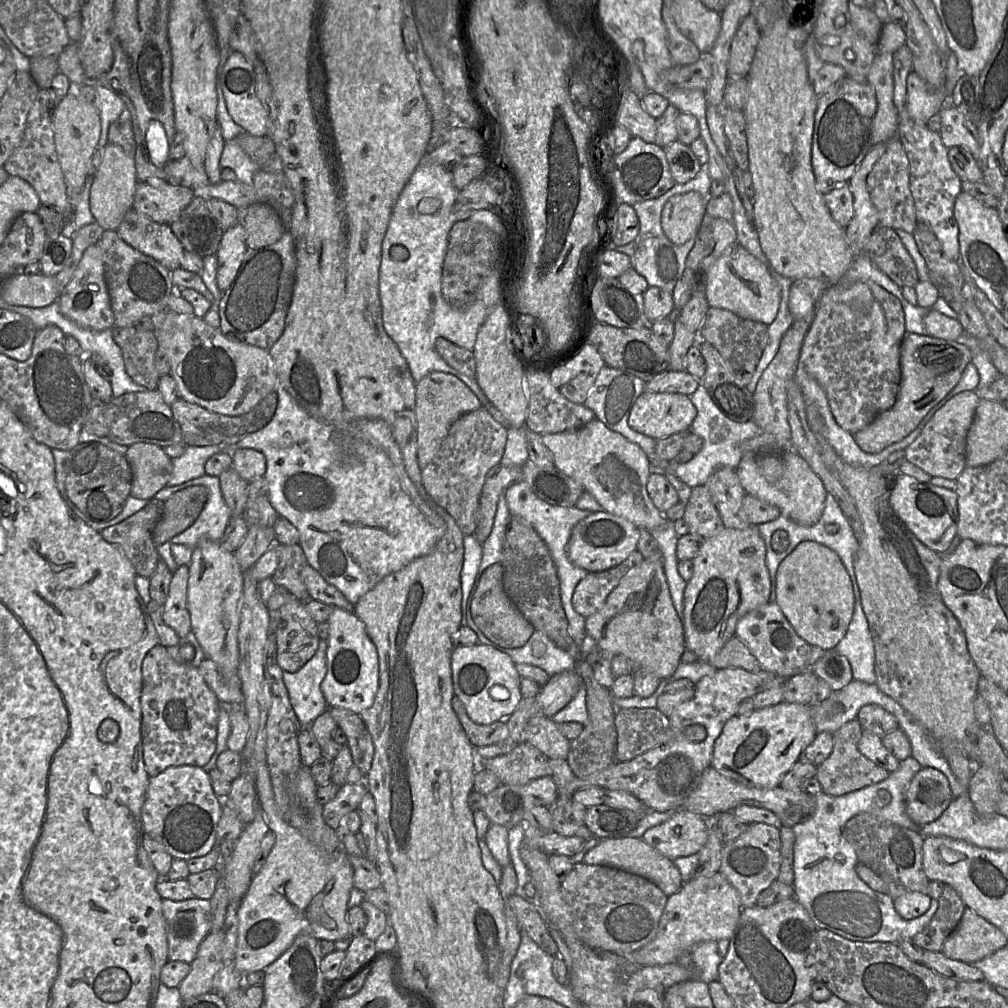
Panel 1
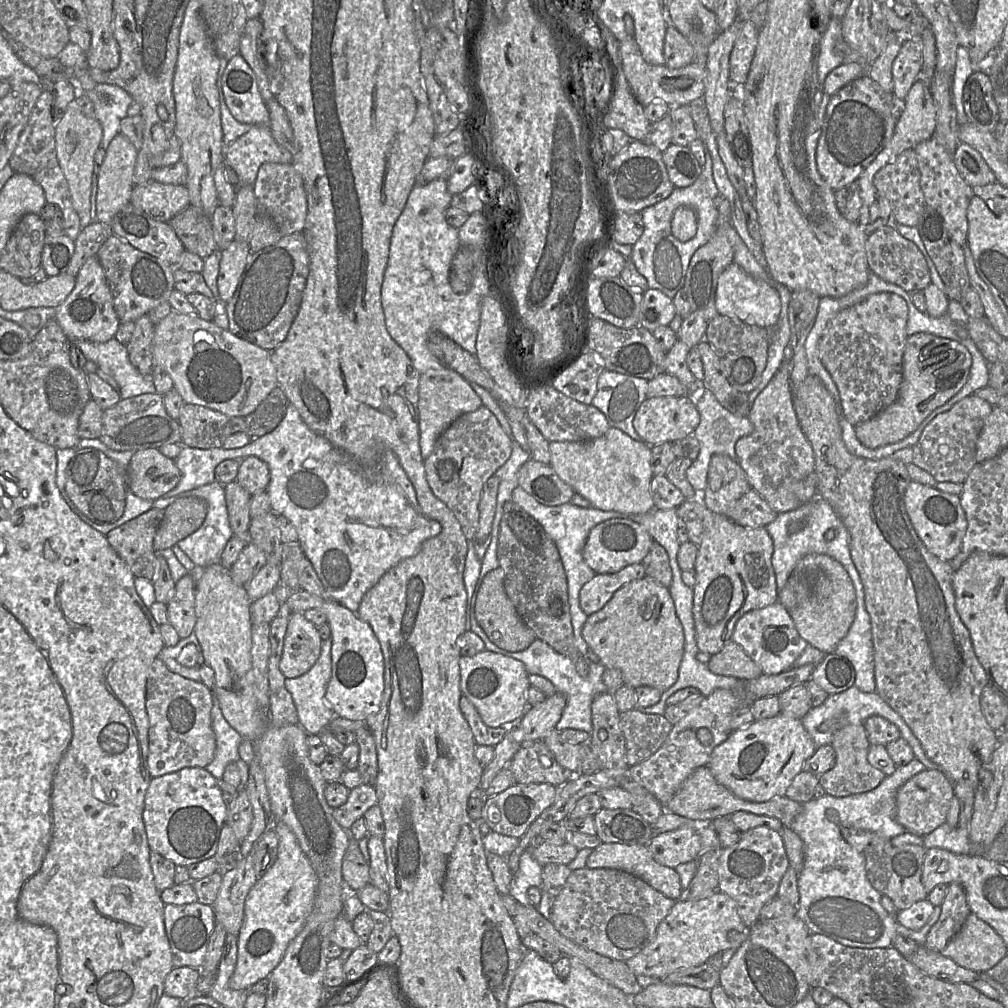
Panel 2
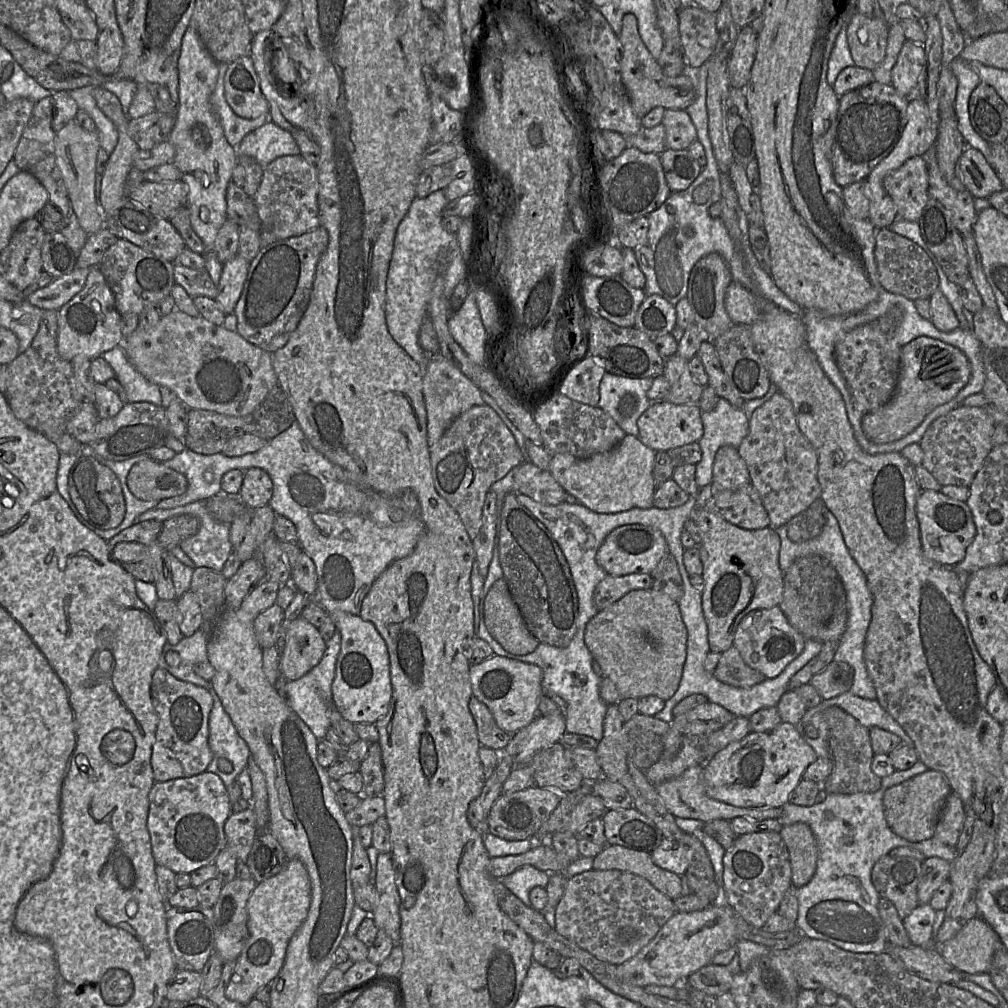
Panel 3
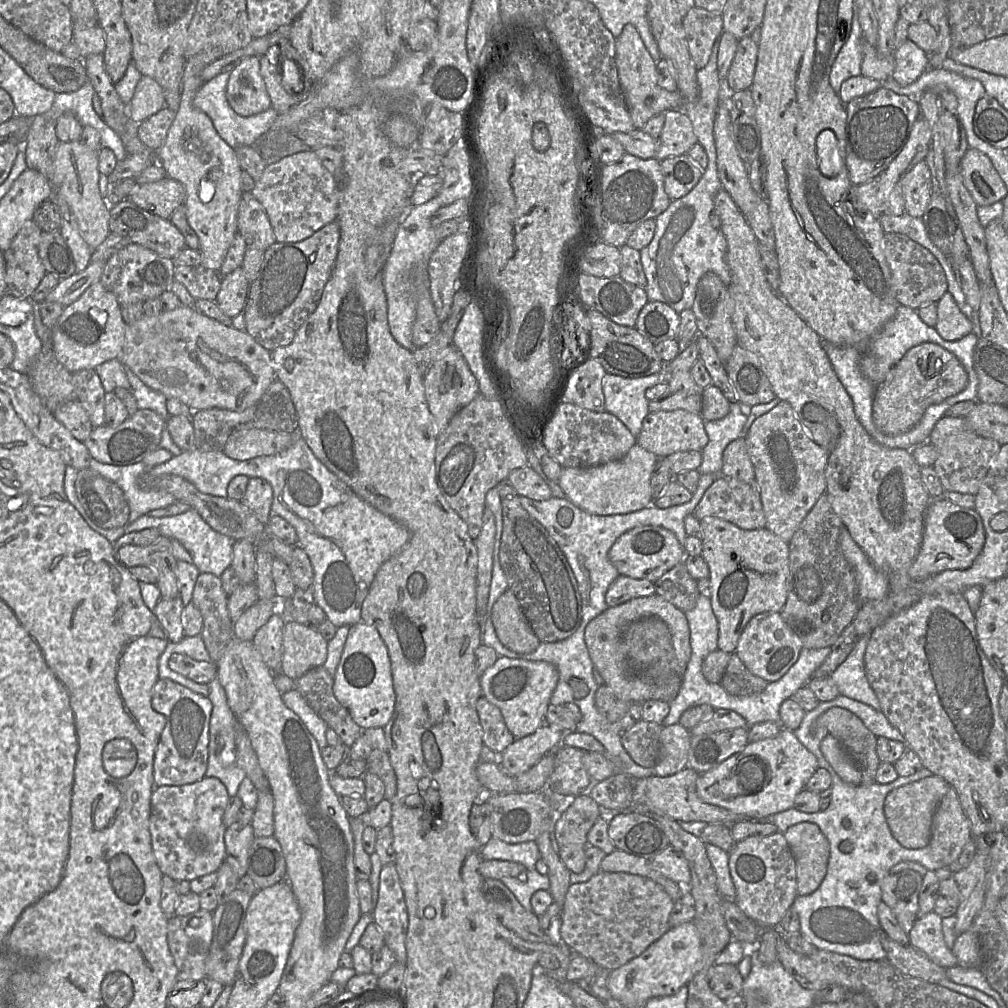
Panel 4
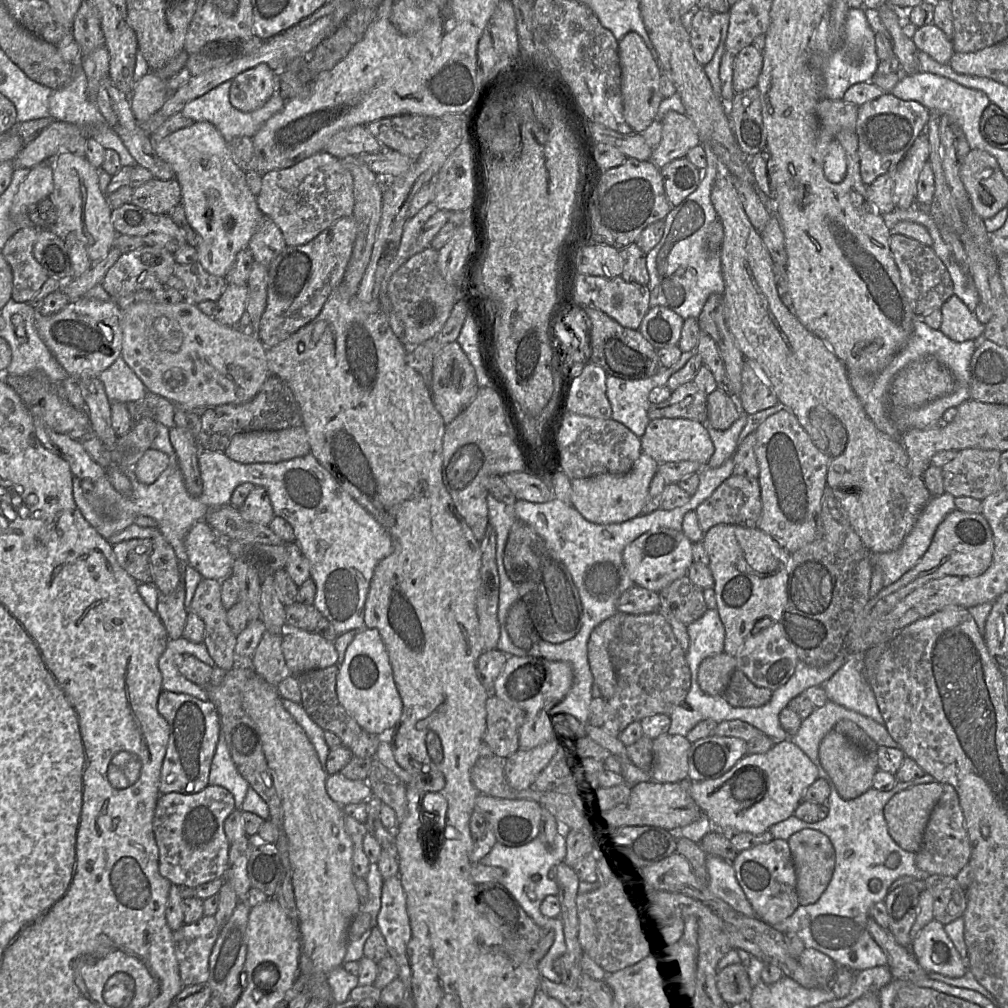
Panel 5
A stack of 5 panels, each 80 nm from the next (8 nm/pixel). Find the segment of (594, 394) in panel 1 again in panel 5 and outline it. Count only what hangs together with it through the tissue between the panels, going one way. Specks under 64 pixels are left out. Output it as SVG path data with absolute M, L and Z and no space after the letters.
M695 352L683 353L677 363L669 368L661 367L651 377L644 379L622 379L607 375L606 395L611 405L612 419L622 423L641 438L649 423L648 409L650 391L663 387L671 375L681 369Z

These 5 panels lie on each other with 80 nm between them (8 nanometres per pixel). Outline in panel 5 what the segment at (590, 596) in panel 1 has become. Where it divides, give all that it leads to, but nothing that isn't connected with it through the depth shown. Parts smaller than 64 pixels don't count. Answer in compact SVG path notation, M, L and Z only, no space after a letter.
M638 585L624 591L616 601L617 611L628 615L656 613L660 607L659 593Z

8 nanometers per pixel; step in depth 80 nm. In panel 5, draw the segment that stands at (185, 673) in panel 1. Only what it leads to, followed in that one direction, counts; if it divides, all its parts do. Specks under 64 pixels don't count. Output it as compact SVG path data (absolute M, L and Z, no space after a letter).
M162 690L157 709L169 725L169 741L163 760L159 791L194 794L209 785L209 773L220 735L220 718L209 700L202 701L185 693Z

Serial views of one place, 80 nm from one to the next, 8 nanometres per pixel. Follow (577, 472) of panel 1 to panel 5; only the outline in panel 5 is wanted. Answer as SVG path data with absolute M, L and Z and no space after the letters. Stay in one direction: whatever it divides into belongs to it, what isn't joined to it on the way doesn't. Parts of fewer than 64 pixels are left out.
M642 452L630 471L625 474L600 474L572 479L571 505L586 520L595 524L622 523L641 515L658 465L652 457Z

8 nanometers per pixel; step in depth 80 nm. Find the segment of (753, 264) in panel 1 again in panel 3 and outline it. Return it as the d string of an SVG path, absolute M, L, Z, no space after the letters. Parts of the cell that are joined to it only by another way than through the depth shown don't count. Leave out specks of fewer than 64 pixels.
M732 280L725 293L725 308L733 324L750 326L758 320L763 300L767 299Z

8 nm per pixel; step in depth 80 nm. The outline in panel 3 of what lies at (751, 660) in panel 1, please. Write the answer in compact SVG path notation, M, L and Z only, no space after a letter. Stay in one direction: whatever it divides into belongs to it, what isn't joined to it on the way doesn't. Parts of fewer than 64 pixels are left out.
M734 645L721 653L713 674L719 681L738 688L748 688L766 679L762 673L743 661Z

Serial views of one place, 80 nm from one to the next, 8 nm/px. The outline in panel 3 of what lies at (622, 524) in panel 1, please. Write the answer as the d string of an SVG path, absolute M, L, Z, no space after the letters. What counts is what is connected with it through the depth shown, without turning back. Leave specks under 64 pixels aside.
M630 524L620 526L609 533L597 551L596 561L611 576L633 573L650 575L667 553L667 542L659 530L641 524Z

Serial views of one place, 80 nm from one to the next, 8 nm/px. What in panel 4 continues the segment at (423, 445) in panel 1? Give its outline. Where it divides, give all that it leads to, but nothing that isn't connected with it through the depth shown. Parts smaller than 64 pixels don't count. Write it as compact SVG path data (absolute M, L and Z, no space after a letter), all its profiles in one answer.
M450 346L431 365L423 377L425 397L429 410L435 418L438 434L448 426L452 417L480 395L476 378L472 374L461 352Z

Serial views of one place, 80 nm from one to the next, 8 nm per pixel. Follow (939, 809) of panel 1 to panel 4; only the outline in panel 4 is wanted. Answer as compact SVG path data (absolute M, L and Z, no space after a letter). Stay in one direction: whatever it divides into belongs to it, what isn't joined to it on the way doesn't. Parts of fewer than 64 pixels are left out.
M932 774L891 790L884 800L884 814L893 837L907 849L920 849L929 844L933 814L950 785Z

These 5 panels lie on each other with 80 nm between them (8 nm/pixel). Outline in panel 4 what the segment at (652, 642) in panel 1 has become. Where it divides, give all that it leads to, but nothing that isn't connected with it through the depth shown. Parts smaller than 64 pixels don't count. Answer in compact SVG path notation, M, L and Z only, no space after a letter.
M658 594L634 598L621 605L609 607L586 627L585 643L589 656L594 668L602 676L604 684L611 688L615 696L615 702L621 700L642 703L651 699L665 700L664 702L666 702L671 701L679 690L679 676L667 677L662 680L642 680L640 677L634 676L627 671L626 645L622 638L622 632L631 623L650 616L659 617L667 624L671 633L675 656L681 668L681 673L683 673L691 657L688 621L684 612Z

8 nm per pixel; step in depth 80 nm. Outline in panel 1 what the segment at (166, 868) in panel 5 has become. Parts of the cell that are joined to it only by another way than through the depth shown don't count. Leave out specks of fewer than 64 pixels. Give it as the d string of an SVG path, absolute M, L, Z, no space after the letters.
M192 765L172 766L149 778L142 807L144 833L161 843L173 857L187 861L208 854L216 847L222 800L212 788L209 774Z

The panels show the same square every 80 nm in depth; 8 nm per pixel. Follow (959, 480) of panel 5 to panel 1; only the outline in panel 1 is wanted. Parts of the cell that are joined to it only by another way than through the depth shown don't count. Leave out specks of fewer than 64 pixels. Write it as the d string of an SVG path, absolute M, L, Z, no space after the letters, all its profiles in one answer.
M964 391L950 398L927 422L919 436L905 449L905 459L932 477L955 480L966 466L967 434L980 401L975 391Z

